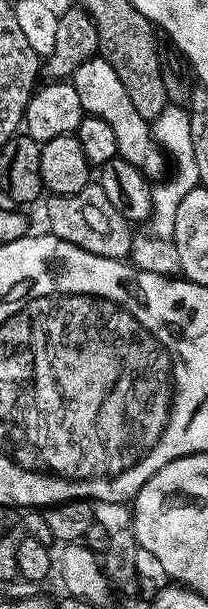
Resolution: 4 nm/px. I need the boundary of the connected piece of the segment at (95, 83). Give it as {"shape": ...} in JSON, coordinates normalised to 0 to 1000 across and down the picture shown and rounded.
{"shape":[[[486,92],[423,95],[361,112],[337,133],[399,182],[418,189],[500,197],[500,204],[519,204],[519,210],[558,217],[567,251],[596,264],[635,268],[707,289],[769,284],[788,253],[740,232],[726,202],[683,194],[673,184],[654,184],[654,177],[635,177],[635,164],[615,164],[615,151],[596,151],[596,138],[577,138],[577,125],[558,125],[538,105],[519,105]]]}

